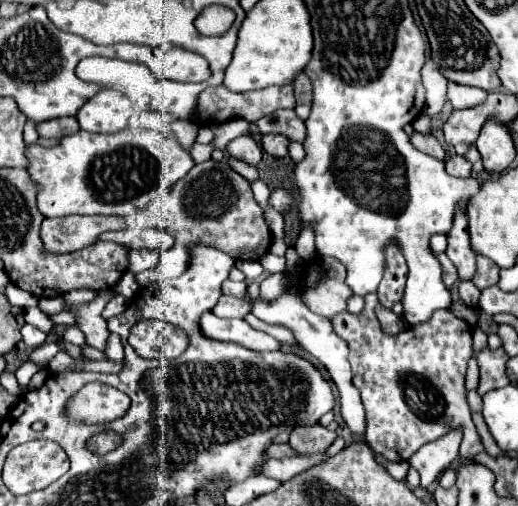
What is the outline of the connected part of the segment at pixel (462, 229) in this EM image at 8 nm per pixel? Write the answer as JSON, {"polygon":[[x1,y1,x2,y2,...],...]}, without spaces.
{"polygon":[[459,211,453,221,453,229,449,231,449,247,447,257,453,261,459,273,459,281,471,281,475,273,475,253,469,247,469,233,467,233,467,219,465,213]]}

